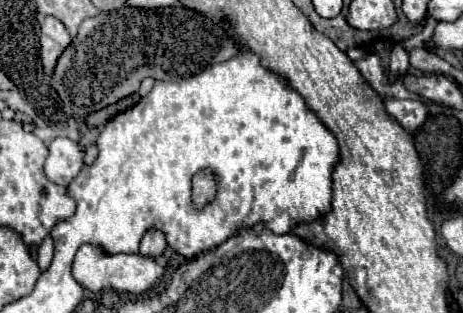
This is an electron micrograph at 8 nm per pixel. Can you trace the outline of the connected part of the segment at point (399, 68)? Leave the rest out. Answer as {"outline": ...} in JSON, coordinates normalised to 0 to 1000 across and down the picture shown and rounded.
{"outline":[[[853,147],[840,179],[840,211],[844,211],[844,249],[853,249],[857,236],[870,243],[883,224],[883,160]]]}

